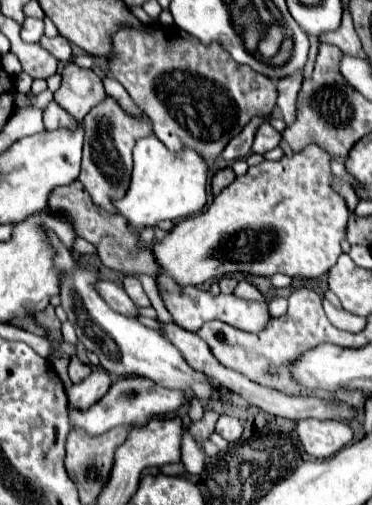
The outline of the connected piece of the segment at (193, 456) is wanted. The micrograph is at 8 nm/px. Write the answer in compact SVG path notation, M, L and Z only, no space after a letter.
M187 433L183 437L181 443L181 463L185 465L187 473L201 473L203 471L203 463L205 463L205 453L201 451L201 447L197 445L197 441Z

